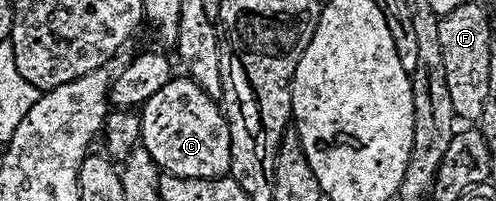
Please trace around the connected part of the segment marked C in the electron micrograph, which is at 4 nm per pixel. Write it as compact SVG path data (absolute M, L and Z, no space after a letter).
M174 76L139 111L139 145L165 174L223 178L230 171L230 128L217 99L187 76Z

